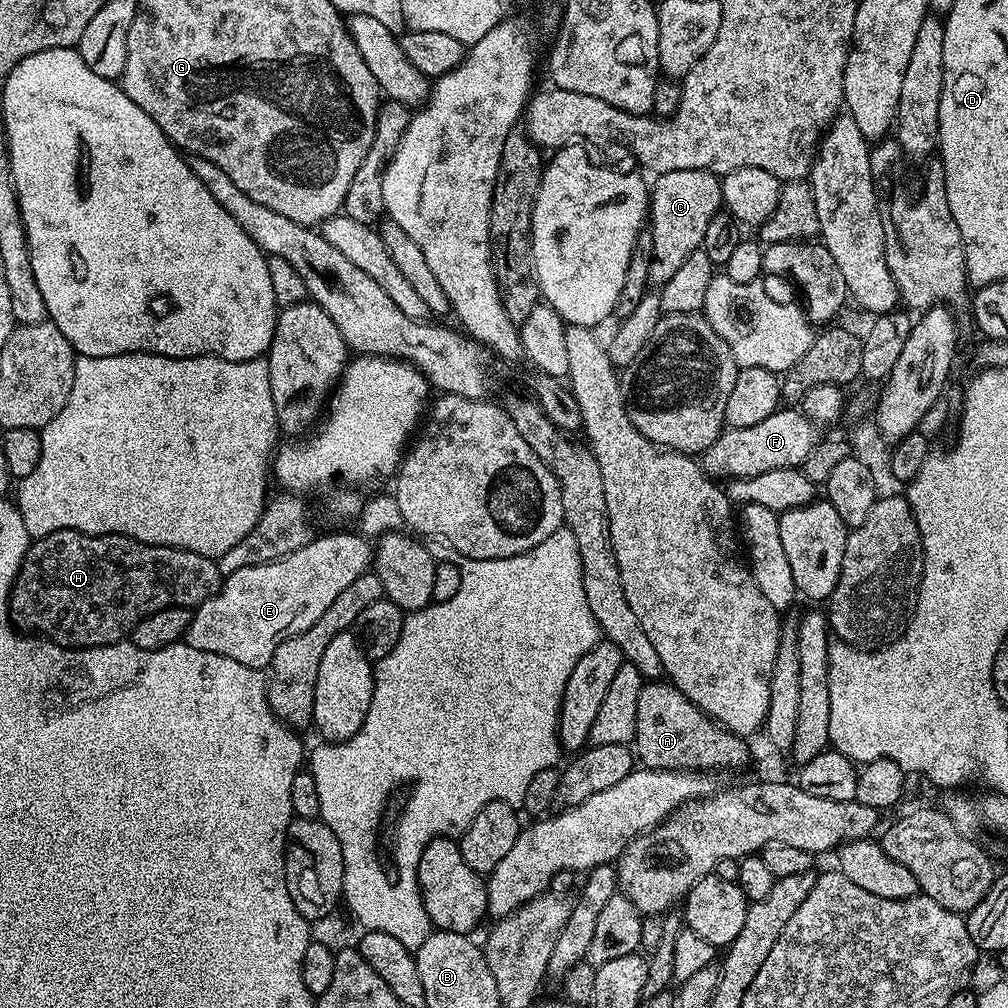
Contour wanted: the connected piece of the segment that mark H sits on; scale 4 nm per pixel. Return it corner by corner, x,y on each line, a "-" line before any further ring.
58,530
45,536
33,539
26,550
26,558
22,558
22,566
16,575
16,581
12,587
12,597
9,599
8,611
11,612
11,619
17,629
28,634
35,634
43,639
52,640
55,644
60,644
64,648
97,648
100,644
121,643
131,633
132,628
142,618
150,614
158,614
158,610
167,608
191,608
195,609
206,598
210,598
220,588
222,575
219,572
217,561
211,556
194,554
190,550
181,548
167,548
166,546
153,546
143,544
129,536
115,536
106,534
105,536
91,536
85,532
75,532
74,530

